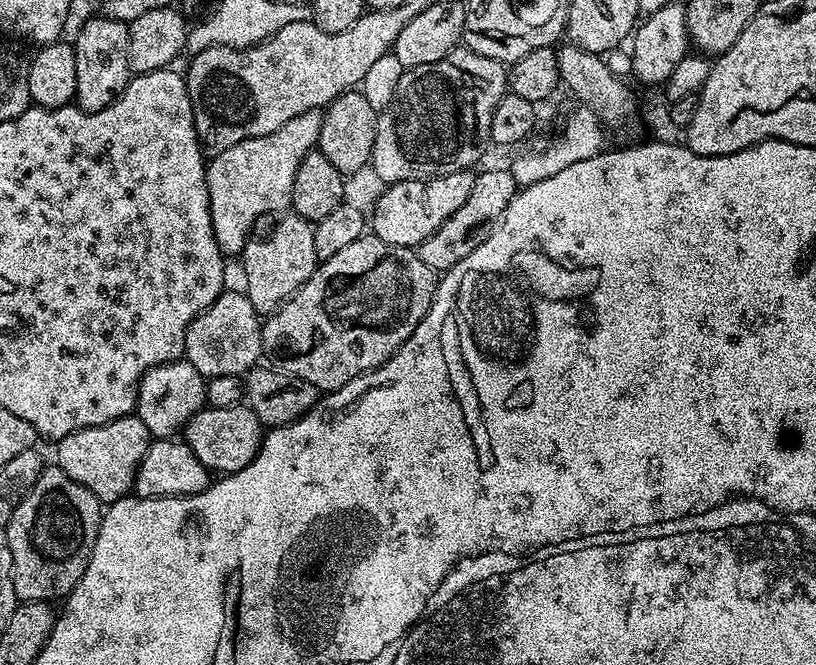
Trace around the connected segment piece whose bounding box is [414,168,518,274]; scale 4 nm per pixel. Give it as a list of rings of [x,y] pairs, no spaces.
[[[492,168],[484,173],[481,171],[466,202],[462,202],[462,206],[458,206],[458,210],[454,210],[454,214],[450,214],[450,218],[446,218],[446,222],[442,222],[442,226],[438,226],[434,234],[430,234],[430,238],[416,245],[414,251],[418,258],[422,258],[422,262],[426,262],[426,266],[430,266],[430,270],[437,274],[443,274],[458,266],[458,262],[462,262],[466,254],[478,250],[478,246],[486,242],[486,238],[492,233],[492,226],[502,219],[506,206],[510,206],[517,191],[518,185],[511,171],[504,169],[503,172],[500,168]]]

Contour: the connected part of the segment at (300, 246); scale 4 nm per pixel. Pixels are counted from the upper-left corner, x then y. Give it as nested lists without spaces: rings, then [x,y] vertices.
[[[284,214],[265,236],[249,239],[244,245],[244,285],[242,291],[250,298],[261,318],[277,312],[314,274],[317,258],[314,254],[314,224],[295,214]]]

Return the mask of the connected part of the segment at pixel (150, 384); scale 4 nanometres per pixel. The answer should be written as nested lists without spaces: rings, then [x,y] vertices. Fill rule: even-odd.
[[[181,358],[154,366],[140,380],[140,389],[136,399],[135,415],[146,422],[146,430],[153,438],[172,438],[183,429],[185,424],[206,407],[206,378],[187,358]]]

